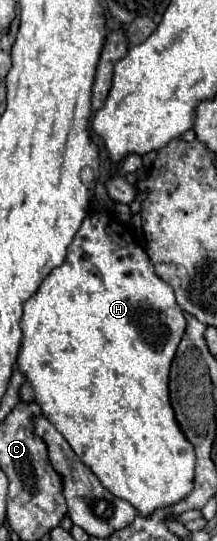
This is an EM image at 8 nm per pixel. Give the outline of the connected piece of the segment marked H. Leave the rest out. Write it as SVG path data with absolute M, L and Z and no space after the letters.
M98 209L90 211L88 217L82 221L82 227L76 233L72 245L68 247L66 261L60 267L52 269L52 273L42 281L38 291L24 303L24 315L20 327L22 327L22 345L16 363L18 369L26 375L26 381L34 389L34 401L40 405L42 415L46 415L46 419L50 419L50 423L64 435L64 439L70 443L70 447L82 459L82 463L86 463L94 471L100 483L112 495L132 503L140 515L150 515L156 509L168 507L170 503L178 503L180 499L184 499L194 487L194 447L190 447L188 439L182 439L182 431L178 431L178 423L174 423L174 411L168 399L168 371L176 347L184 335L186 319L184 319L184 311L174 299L172 287L154 273L154 267L144 247L134 239L130 227L120 225L108 211L98 211Z

